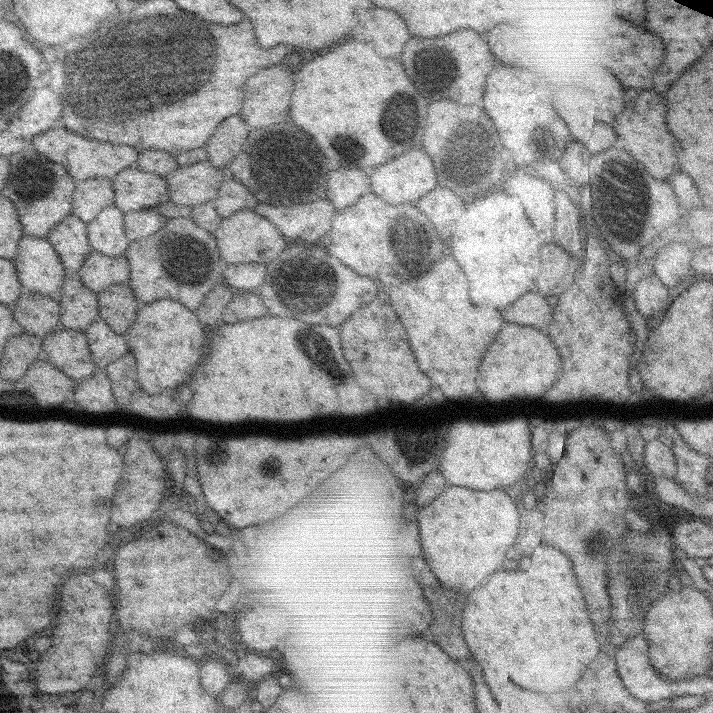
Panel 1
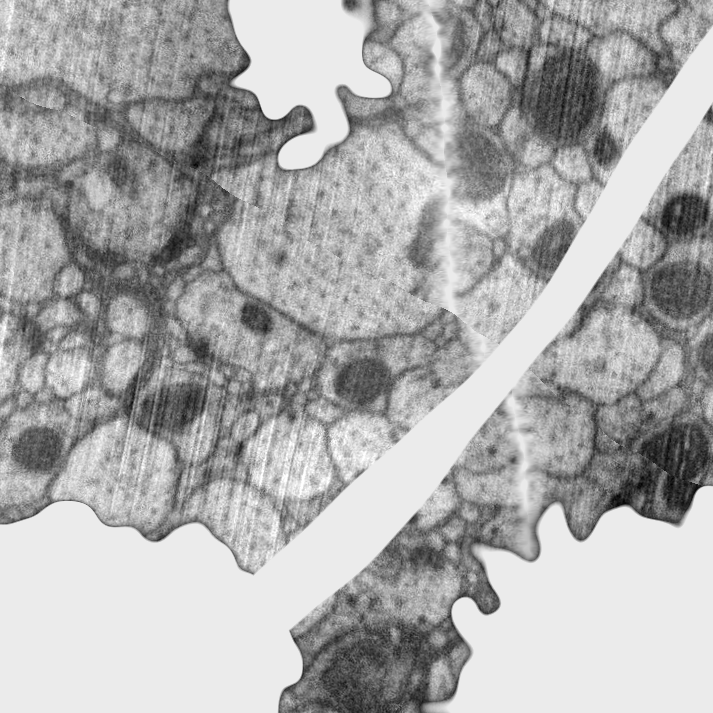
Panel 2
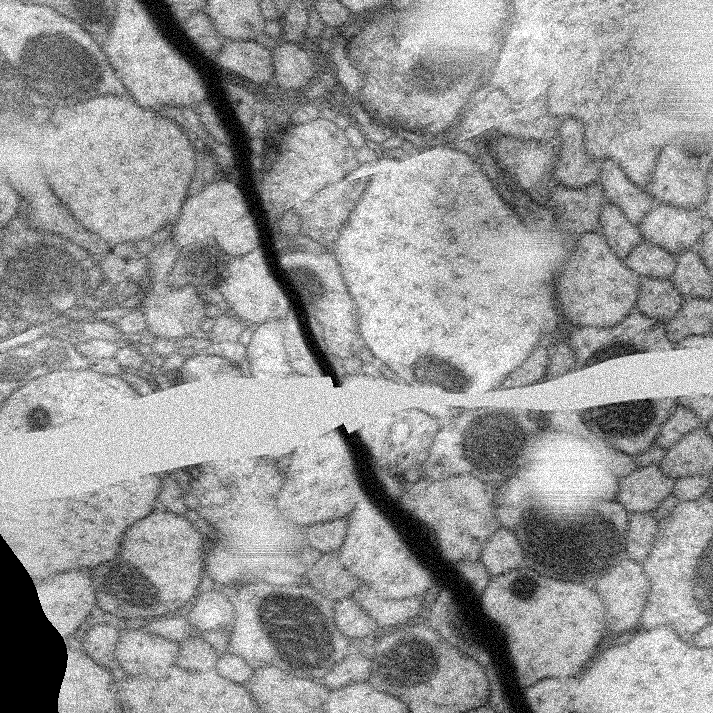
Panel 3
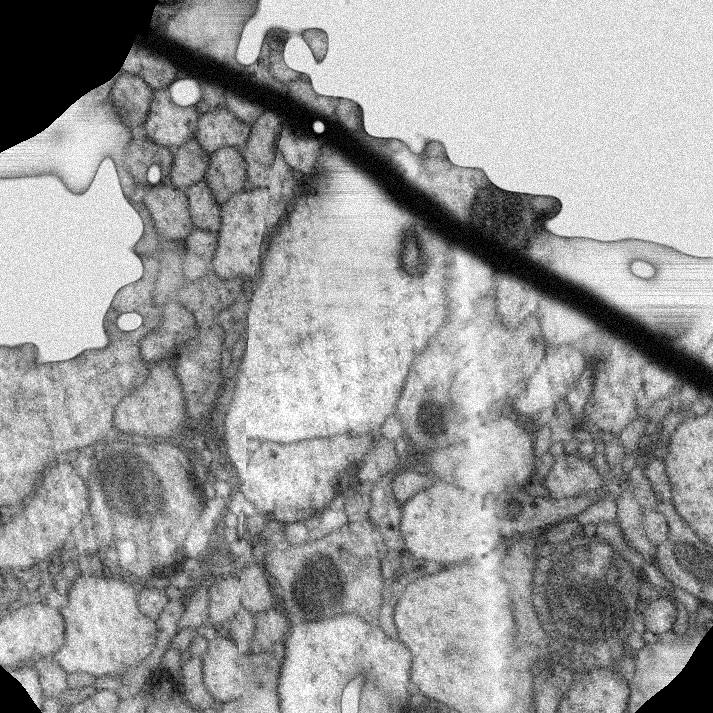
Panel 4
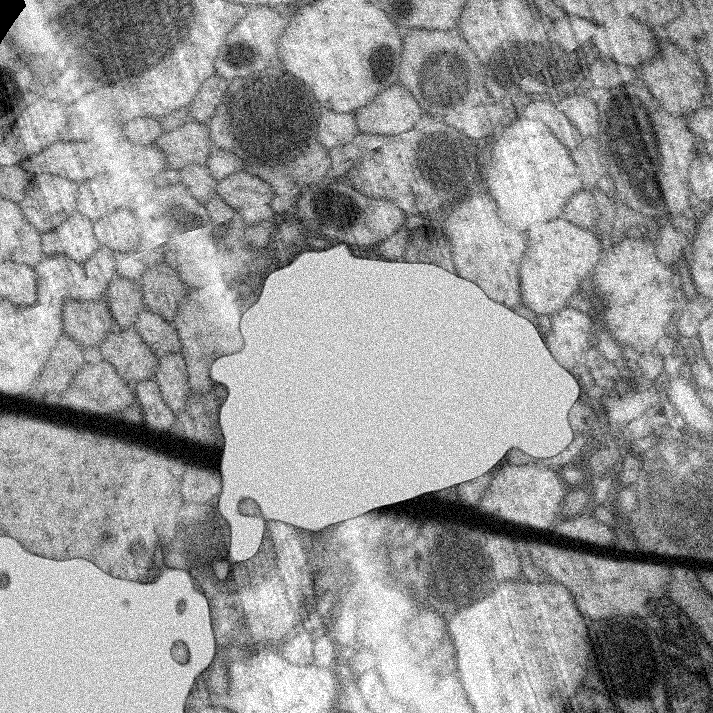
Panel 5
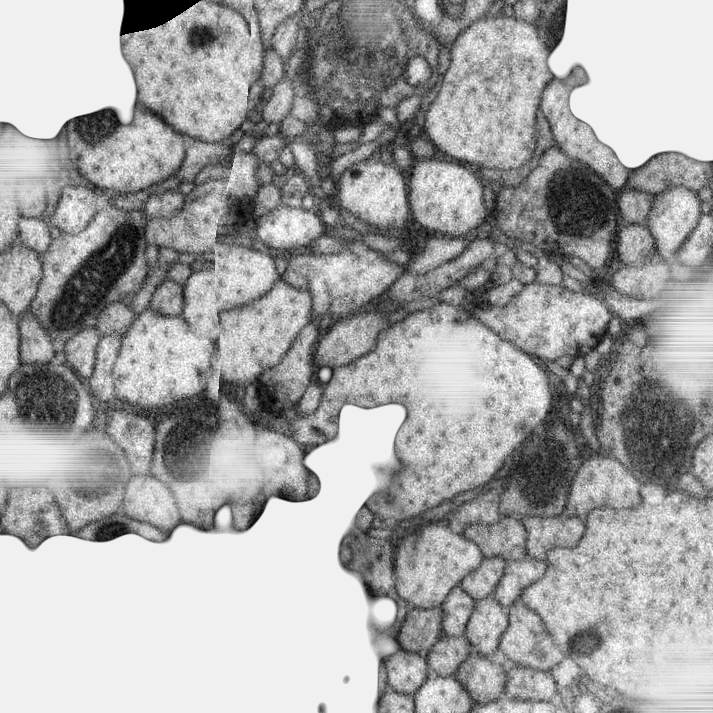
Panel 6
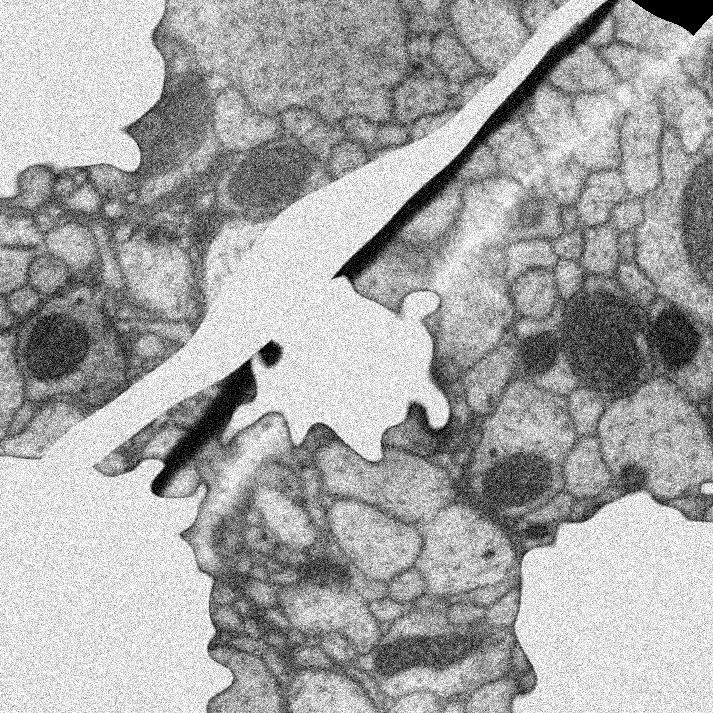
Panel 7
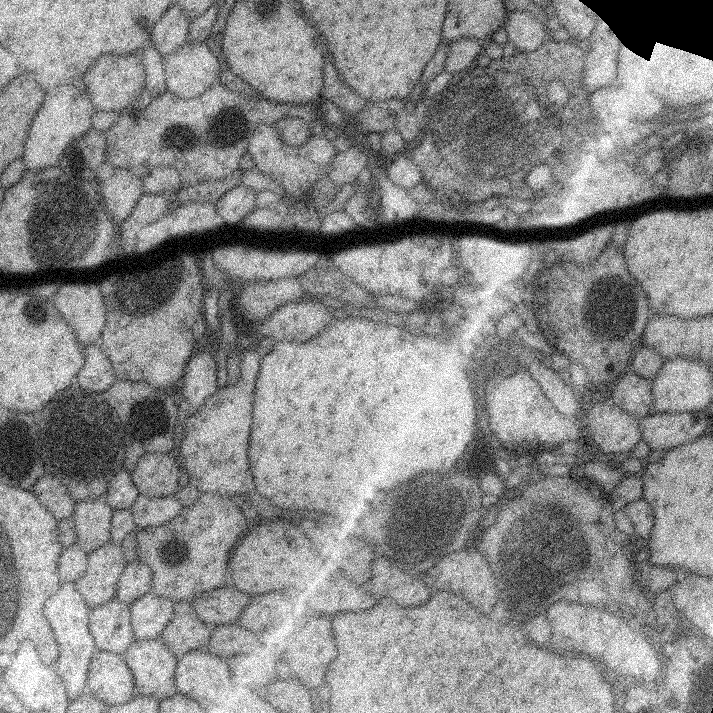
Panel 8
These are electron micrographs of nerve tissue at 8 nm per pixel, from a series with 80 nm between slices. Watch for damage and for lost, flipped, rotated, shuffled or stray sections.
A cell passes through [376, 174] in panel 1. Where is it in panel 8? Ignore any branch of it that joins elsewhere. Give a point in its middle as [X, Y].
[80, 302]

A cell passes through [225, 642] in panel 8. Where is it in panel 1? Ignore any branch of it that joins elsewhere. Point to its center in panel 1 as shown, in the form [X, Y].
[80, 308]

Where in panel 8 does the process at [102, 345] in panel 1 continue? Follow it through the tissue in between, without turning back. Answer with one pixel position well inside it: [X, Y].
[263, 608]

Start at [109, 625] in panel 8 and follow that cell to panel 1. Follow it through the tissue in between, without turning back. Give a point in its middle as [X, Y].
[89, 198]

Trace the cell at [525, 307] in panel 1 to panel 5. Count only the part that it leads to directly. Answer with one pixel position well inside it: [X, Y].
[580, 211]

